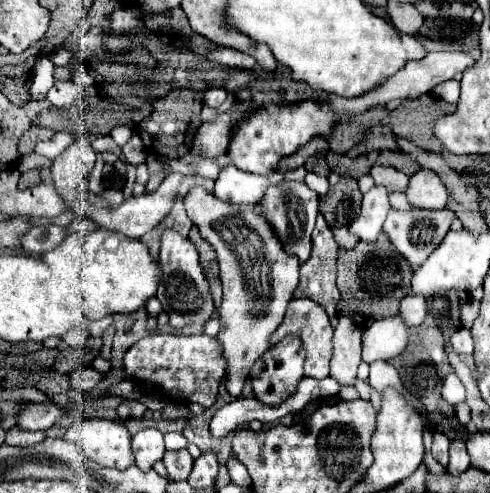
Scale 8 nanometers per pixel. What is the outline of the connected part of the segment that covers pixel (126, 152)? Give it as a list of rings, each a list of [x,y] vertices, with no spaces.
[[[134,135],[124,147],[122,147],[122,155],[128,163],[132,165],[138,165],[146,159],[146,151],[144,151],[144,145],[142,145],[142,139],[138,135]]]

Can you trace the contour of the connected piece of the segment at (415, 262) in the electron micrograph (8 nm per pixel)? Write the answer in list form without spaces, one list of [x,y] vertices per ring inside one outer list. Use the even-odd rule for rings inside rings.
[[[390,209],[388,219],[386,219],[386,229],[384,233],[390,237],[392,245],[396,247],[398,253],[402,253],[410,265],[416,269],[418,265],[422,265],[428,255],[440,245],[440,241],[446,237],[446,233],[450,231],[452,221],[456,219],[456,213],[450,209],[442,209],[442,211],[424,211],[424,209],[412,209],[408,213],[398,211],[398,209]]]

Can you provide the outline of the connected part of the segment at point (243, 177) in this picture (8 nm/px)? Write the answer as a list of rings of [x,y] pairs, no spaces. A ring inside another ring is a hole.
[[[228,165],[220,171],[220,177],[216,179],[214,195],[228,203],[256,203],[266,195],[266,189],[270,185],[276,185],[282,179],[284,179],[282,173],[272,173],[264,177]]]

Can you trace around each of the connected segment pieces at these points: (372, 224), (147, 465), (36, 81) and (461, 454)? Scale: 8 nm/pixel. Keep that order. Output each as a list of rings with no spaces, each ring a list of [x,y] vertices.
[[[374,185],[362,197],[362,209],[358,219],[352,223],[352,231],[362,241],[376,241],[376,237],[382,233],[382,223],[386,219],[388,209],[390,209],[388,191],[380,185]]]
[[[144,429],[132,437],[132,451],[136,457],[136,465],[142,471],[152,469],[156,461],[164,455],[164,435],[158,429]]]
[[[40,55],[36,57],[36,63],[34,63],[30,101],[44,99],[52,85],[54,85],[54,63],[46,55]]]
[[[454,441],[450,445],[450,463],[448,463],[448,473],[458,477],[470,467],[470,455],[466,451],[464,441]]]

